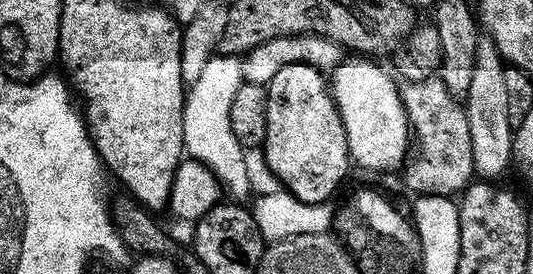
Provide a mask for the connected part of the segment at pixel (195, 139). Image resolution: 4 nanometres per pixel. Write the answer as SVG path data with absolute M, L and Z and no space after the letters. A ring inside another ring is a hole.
M216 53L208 60L201 76L190 85L183 104L183 148L188 159L195 159L215 174L219 185L232 199L243 200L251 190L245 148L233 136L231 109L237 88L244 84L243 63L238 57Z

